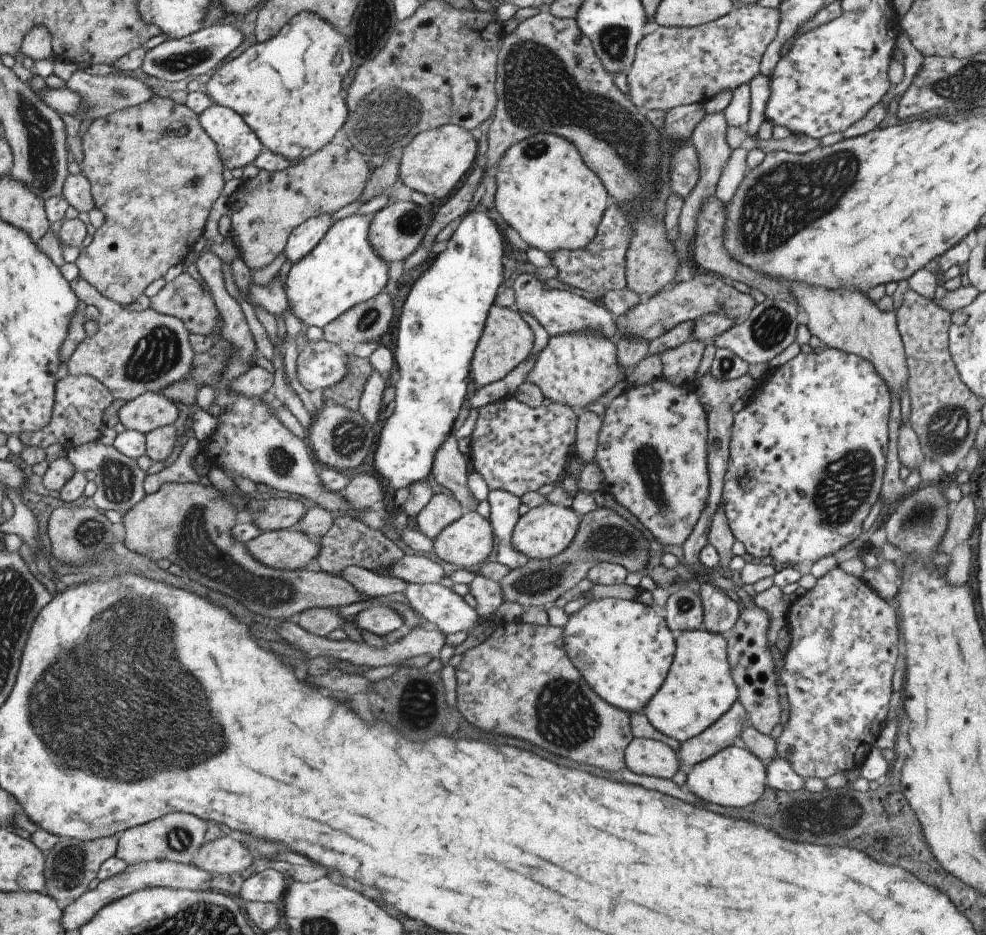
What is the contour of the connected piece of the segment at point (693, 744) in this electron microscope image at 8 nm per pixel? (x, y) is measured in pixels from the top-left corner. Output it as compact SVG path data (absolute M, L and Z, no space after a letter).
M735 700L729 710L701 734L678 744L675 753L675 758L679 762L678 768L686 771L690 766L715 754L717 750L738 743L741 728L746 722L746 712L739 704L739 700Z

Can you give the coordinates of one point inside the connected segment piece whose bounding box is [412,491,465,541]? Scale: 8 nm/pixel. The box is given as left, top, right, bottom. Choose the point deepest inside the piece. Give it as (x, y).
(441, 509)

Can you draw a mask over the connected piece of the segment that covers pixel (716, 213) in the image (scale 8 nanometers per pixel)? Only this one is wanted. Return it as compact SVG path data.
M711 196L711 198L707 198L707 200L701 204L701 208L699 208L699 212L697 212L697 220L695 220L697 226L695 226L695 238L693 238L692 244L692 264L703 268L703 270L709 270L709 272L715 272L715 274L721 274L723 277L728 276L732 280L737 280L737 282L741 282L749 288L761 292L765 298L780 298L792 301L793 296L791 296L791 292L789 292L789 284L787 282L785 284L777 284L768 277L754 273L753 270L747 268L747 266L735 262L735 260L727 254L727 250L725 250L725 246L723 246L723 226L725 226L725 216L723 216L723 212L725 212L725 210L723 210L723 203L717 197Z

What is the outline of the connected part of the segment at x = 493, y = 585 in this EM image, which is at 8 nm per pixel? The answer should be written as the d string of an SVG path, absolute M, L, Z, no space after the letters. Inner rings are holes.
M476 574L468 585L468 592L473 596L476 602L475 612L481 621L492 622L493 610L501 606L501 589L497 581L483 578Z

